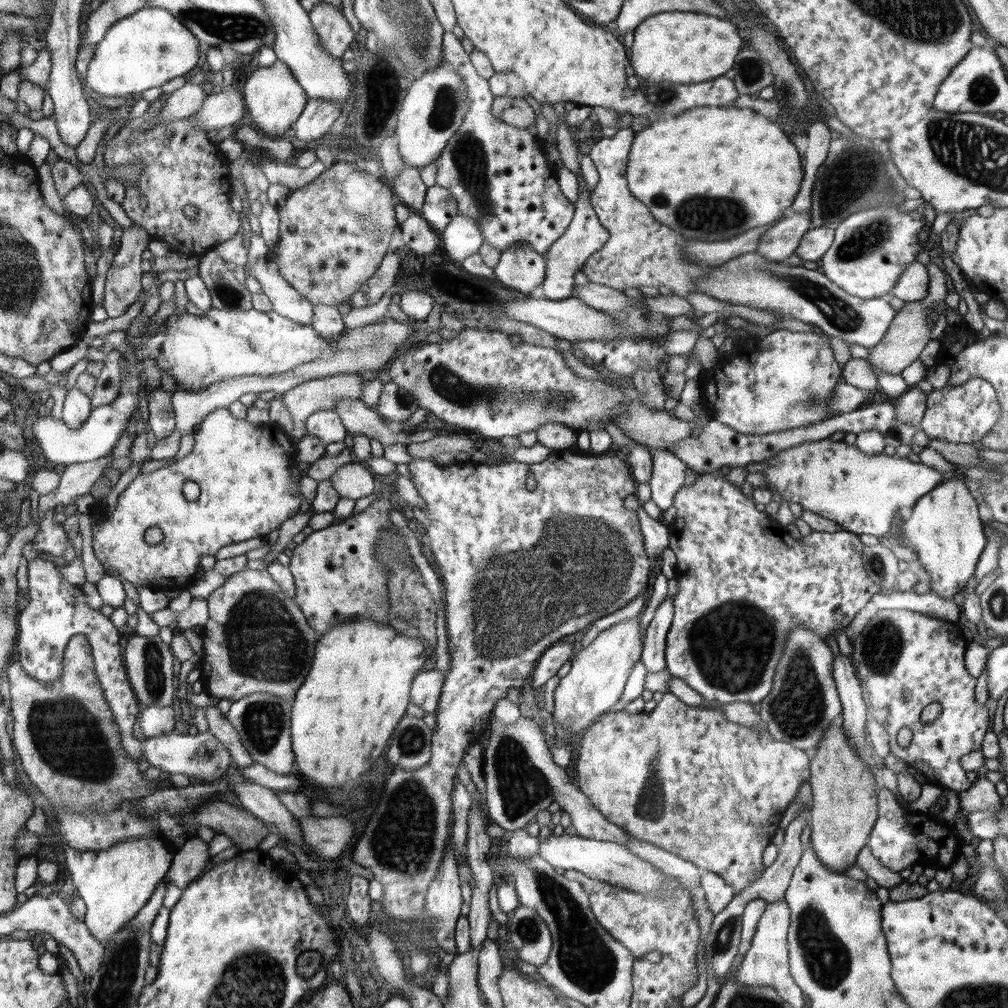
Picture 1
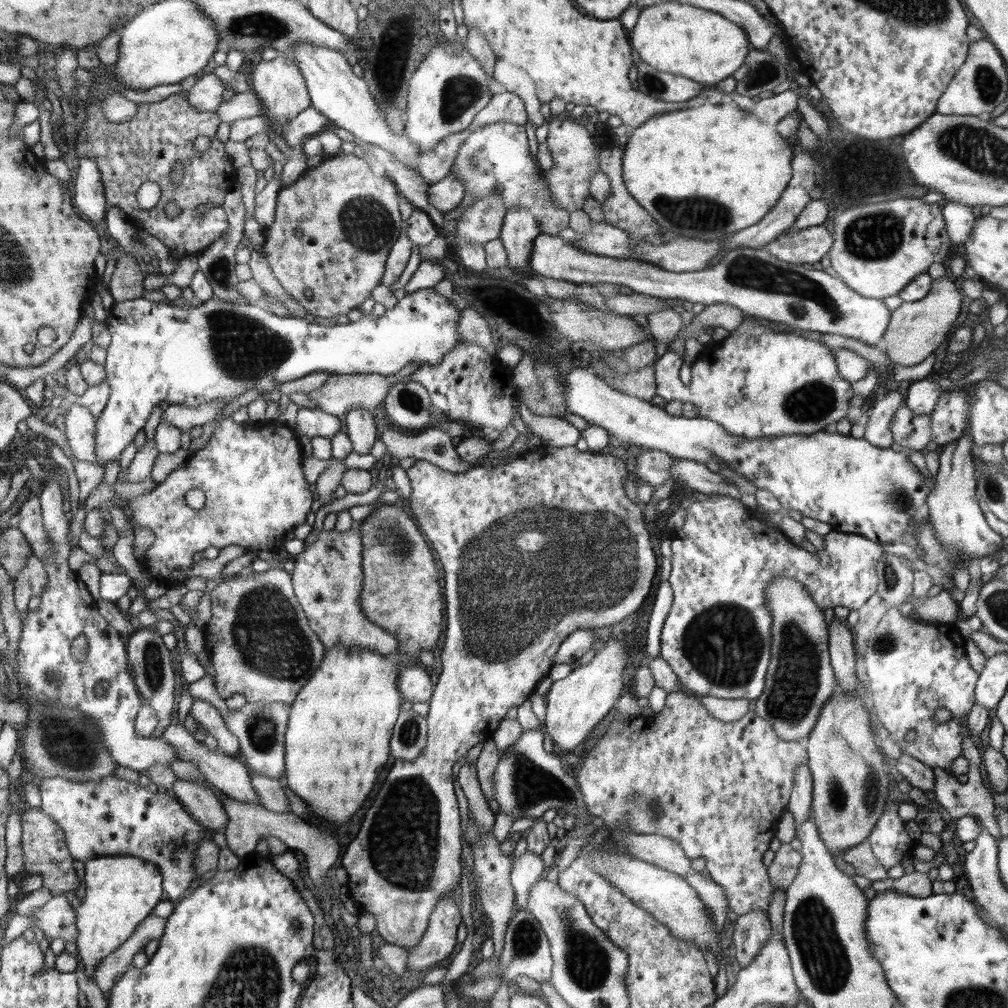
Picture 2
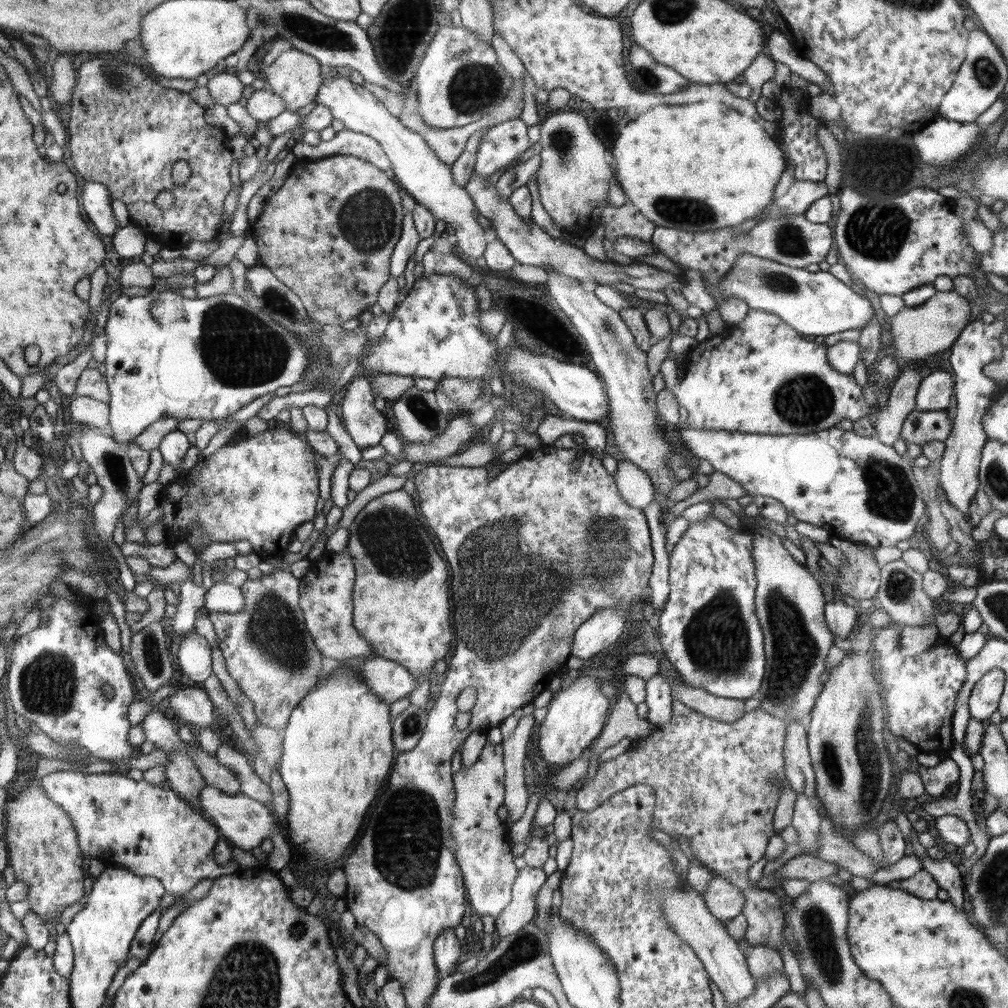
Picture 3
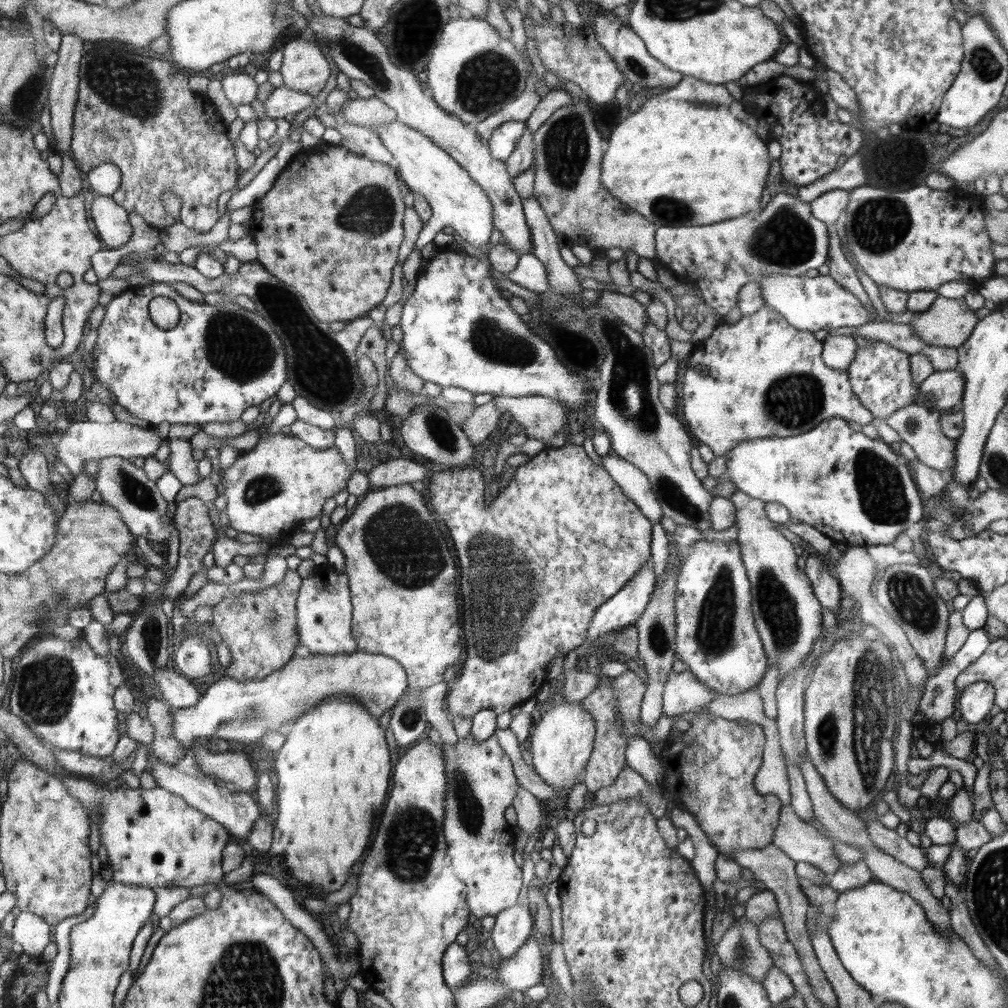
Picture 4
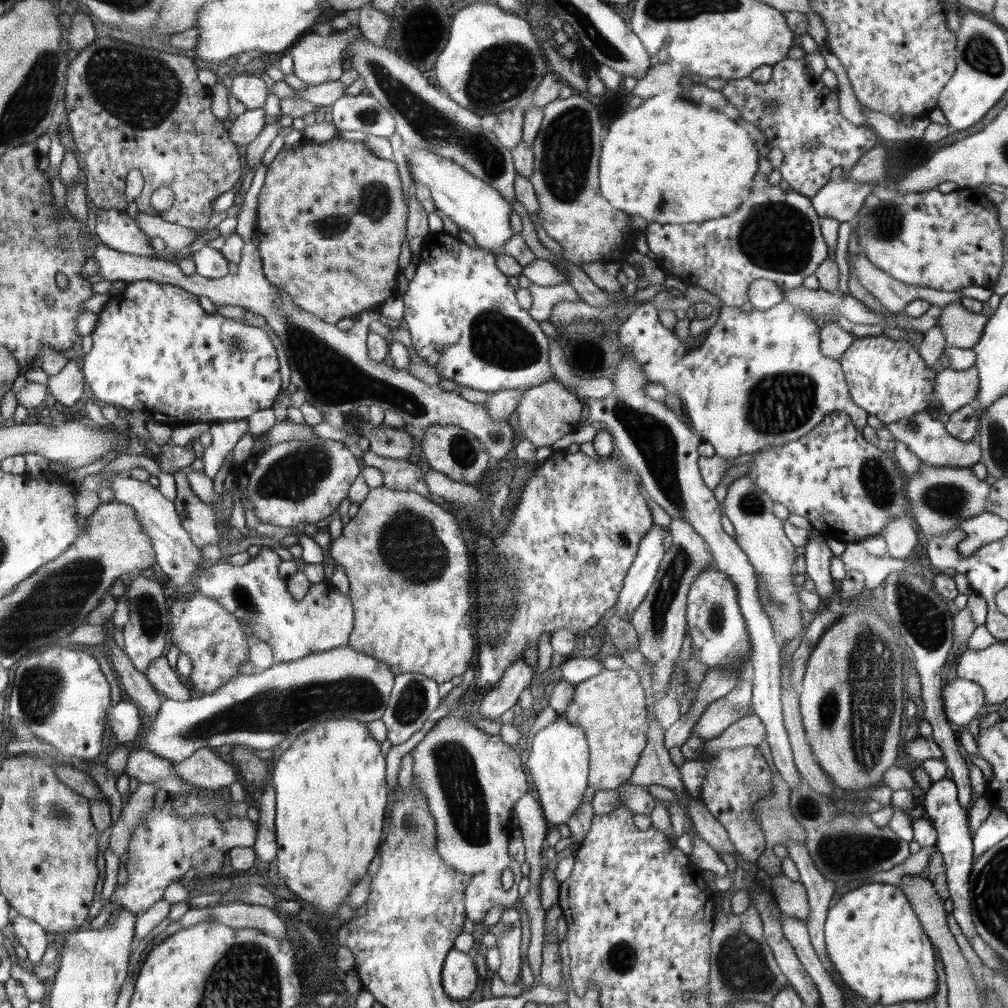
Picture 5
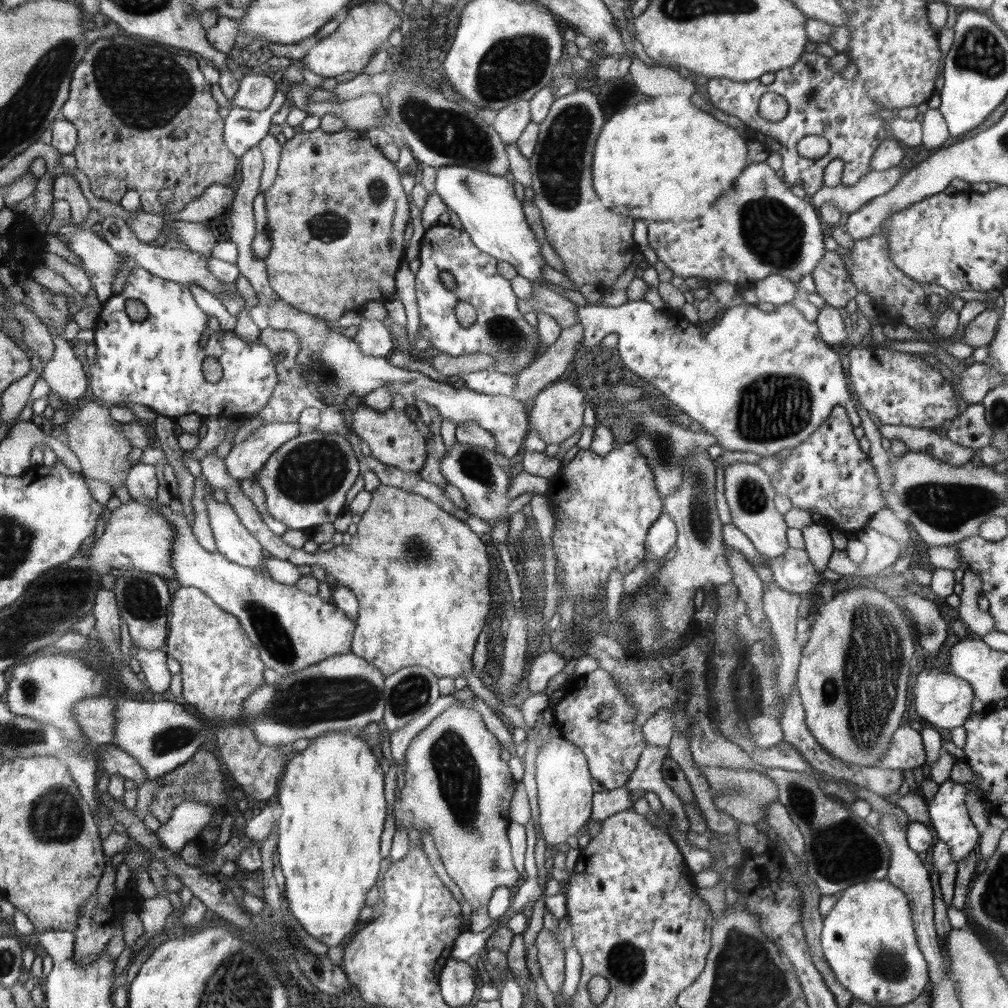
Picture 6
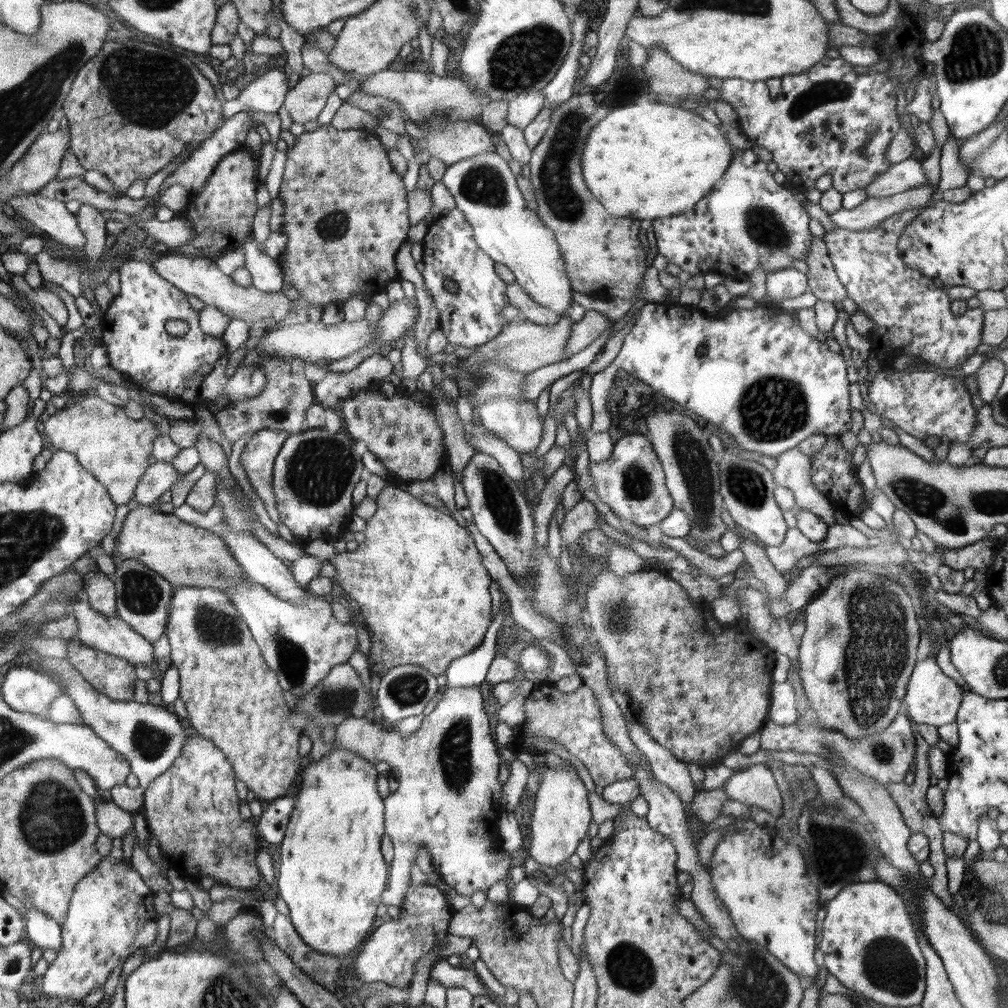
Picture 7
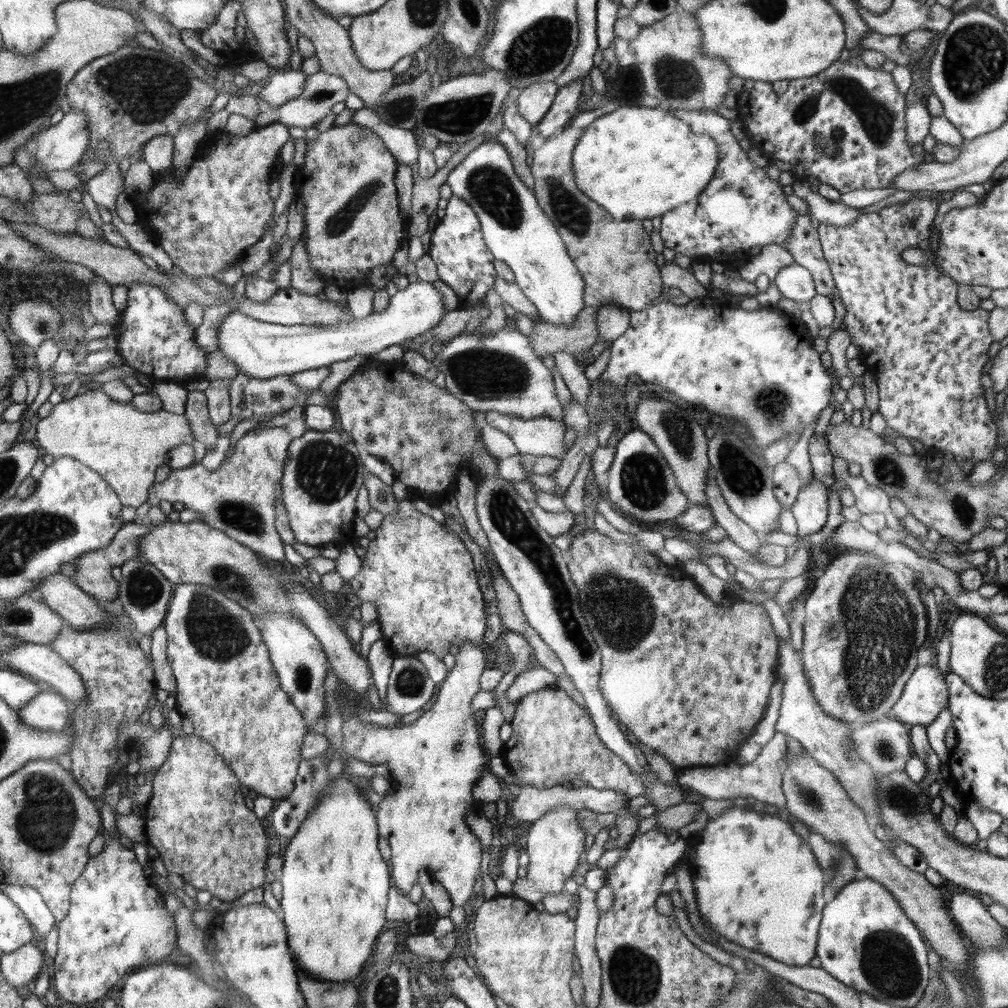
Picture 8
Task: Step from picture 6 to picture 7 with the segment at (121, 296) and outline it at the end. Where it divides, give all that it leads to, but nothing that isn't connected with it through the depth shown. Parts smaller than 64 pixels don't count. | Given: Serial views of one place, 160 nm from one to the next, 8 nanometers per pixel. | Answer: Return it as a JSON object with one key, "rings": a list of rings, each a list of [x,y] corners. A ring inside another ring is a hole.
{"rings":[[[128,258],[119,268],[121,289],[118,296],[113,297],[108,310],[104,311],[102,320],[102,346],[107,350],[109,366],[120,374],[127,375],[130,383],[136,387],[166,397],[171,402],[184,402],[196,410],[206,408],[209,400],[224,397],[227,404],[254,398],[266,386],[266,375],[262,367],[248,367],[243,360],[239,362],[235,373],[227,378],[226,367],[229,365],[229,354],[221,338],[208,336],[199,325],[199,312],[190,307],[187,294],[178,290],[158,276],[154,267],[147,261],[137,262]],[[168,320],[186,320],[189,330],[182,337],[170,335],[164,324]]]}

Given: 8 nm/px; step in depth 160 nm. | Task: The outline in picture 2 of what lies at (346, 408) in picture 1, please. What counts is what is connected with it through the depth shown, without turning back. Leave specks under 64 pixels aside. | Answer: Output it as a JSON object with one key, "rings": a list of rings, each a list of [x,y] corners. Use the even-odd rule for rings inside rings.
{"rings":[[[388,422],[380,440],[394,461],[408,457],[425,460],[453,473],[466,472],[472,467],[471,463],[460,458],[452,437],[442,428],[428,427],[421,434],[406,435],[390,428]]]}

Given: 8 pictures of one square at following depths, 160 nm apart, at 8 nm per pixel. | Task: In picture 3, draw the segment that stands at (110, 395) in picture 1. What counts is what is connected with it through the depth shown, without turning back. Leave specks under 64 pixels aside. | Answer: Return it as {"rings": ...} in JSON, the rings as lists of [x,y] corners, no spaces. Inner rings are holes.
{"rings":[[[76,396],[68,410],[70,410],[74,422],[94,426],[103,431],[109,427],[109,404],[101,400],[90,396]]]}

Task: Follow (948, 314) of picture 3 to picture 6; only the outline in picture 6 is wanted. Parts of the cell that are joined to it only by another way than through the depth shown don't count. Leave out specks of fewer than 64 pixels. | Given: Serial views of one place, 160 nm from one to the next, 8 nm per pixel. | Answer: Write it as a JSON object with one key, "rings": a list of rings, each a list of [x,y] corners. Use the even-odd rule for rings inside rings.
{"rings":[[[984,309],[974,320],[965,326],[962,342],[972,348],[983,347],[990,344],[995,337],[1000,312],[993,309]]]}

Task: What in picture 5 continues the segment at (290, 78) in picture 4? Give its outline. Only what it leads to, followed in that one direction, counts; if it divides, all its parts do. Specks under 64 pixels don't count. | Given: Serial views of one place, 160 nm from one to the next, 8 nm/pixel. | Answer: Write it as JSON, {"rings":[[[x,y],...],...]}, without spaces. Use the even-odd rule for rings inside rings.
{"rings":[[[350,25],[348,28],[330,32],[329,34],[306,33],[301,36],[288,50],[293,58],[294,73],[308,86],[316,86],[325,82],[342,79],[348,58],[351,56],[353,42],[363,36],[359,26]]]}

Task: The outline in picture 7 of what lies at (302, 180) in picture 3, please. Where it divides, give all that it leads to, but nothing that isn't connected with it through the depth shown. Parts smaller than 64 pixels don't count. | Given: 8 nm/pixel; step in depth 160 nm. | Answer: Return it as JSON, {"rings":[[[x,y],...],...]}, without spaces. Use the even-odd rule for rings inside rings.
{"rings":[[[331,124],[320,125],[314,132],[305,131],[296,138],[292,148],[286,151],[286,163],[283,180],[280,189],[273,192],[274,196],[282,202],[284,208],[284,222],[281,231],[287,236],[287,245],[282,257],[278,259],[278,266],[282,270],[284,284],[292,285],[304,297],[306,302],[316,305],[322,309],[330,302],[341,305],[351,296],[362,295],[371,300],[375,294],[384,292],[386,285],[398,280],[396,269],[396,253],[400,245],[407,240],[407,234],[411,225],[409,224],[409,207],[407,202],[407,191],[403,184],[403,178],[392,169],[389,162],[388,151],[386,151],[374,132],[363,130],[336,130]]]}

